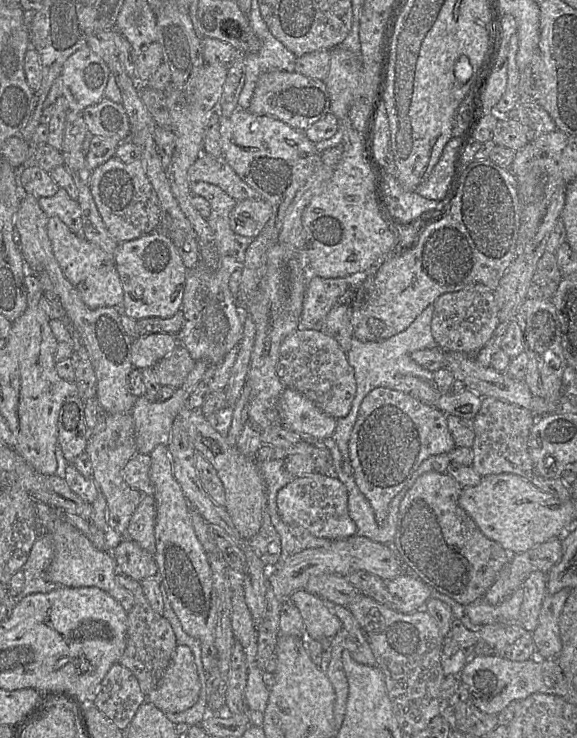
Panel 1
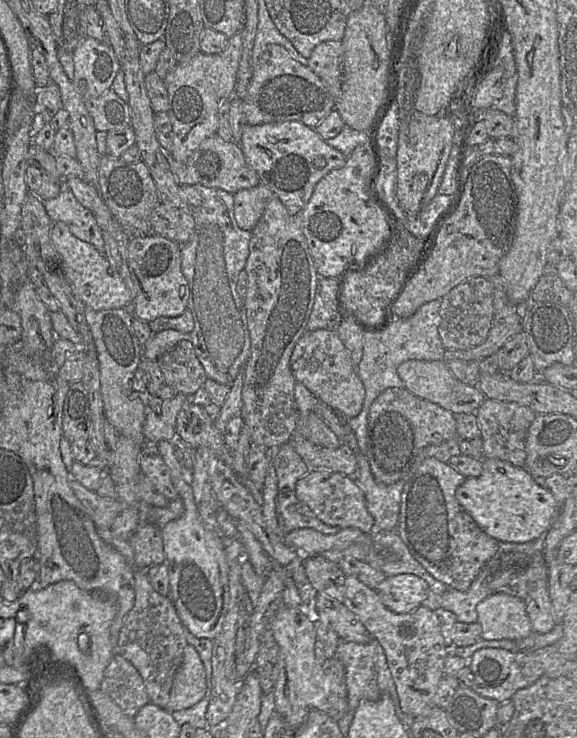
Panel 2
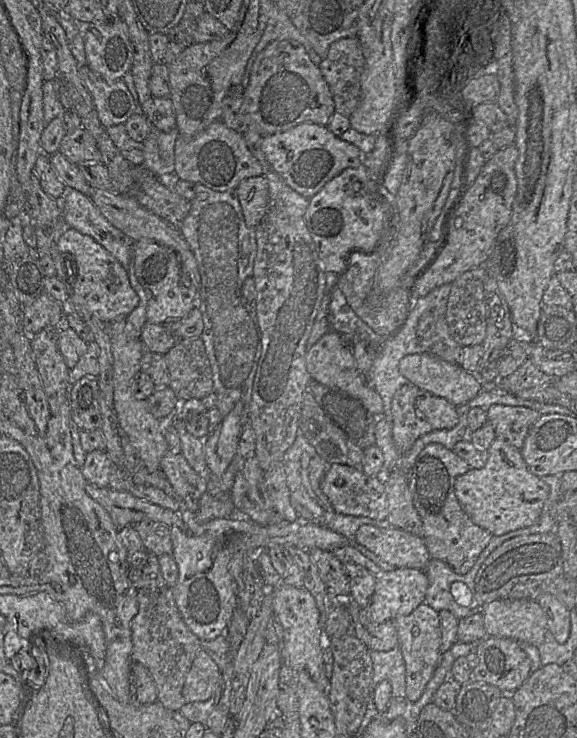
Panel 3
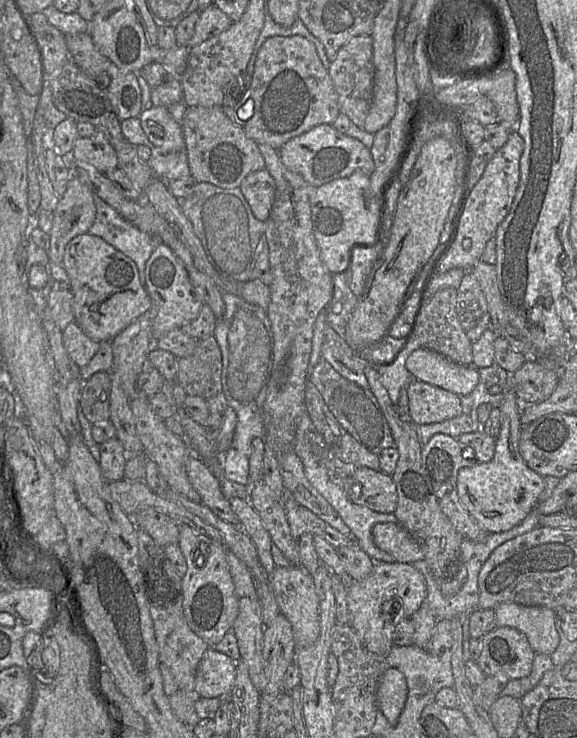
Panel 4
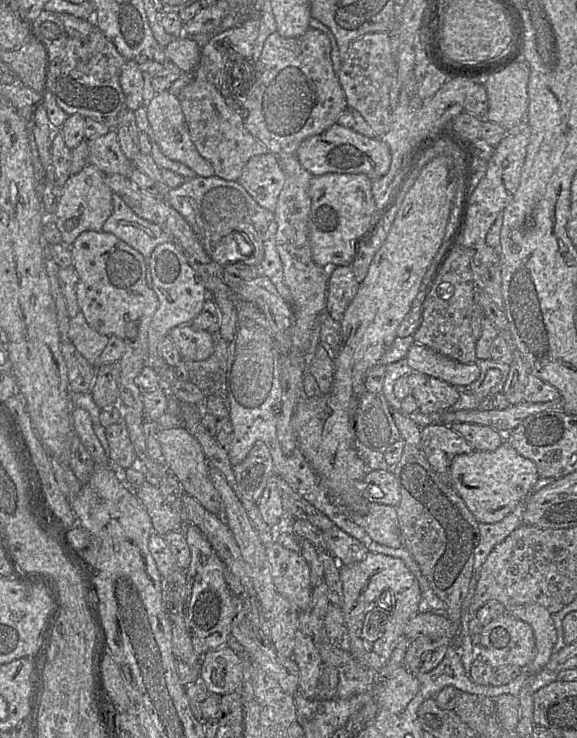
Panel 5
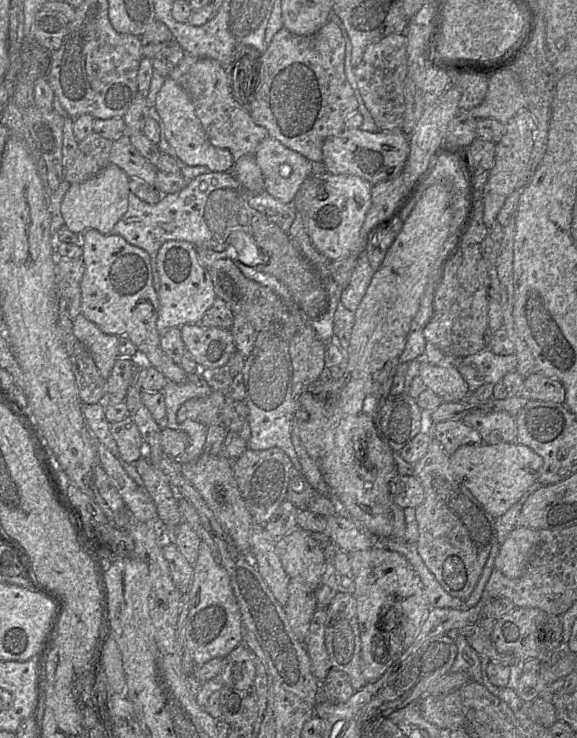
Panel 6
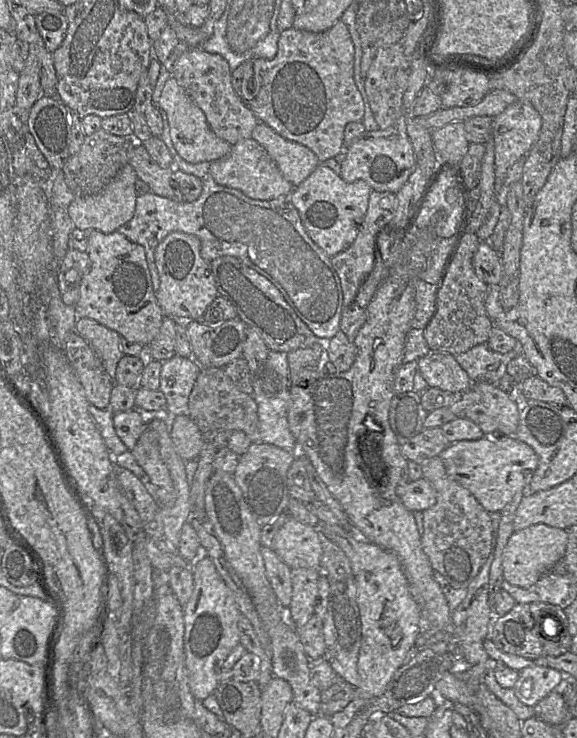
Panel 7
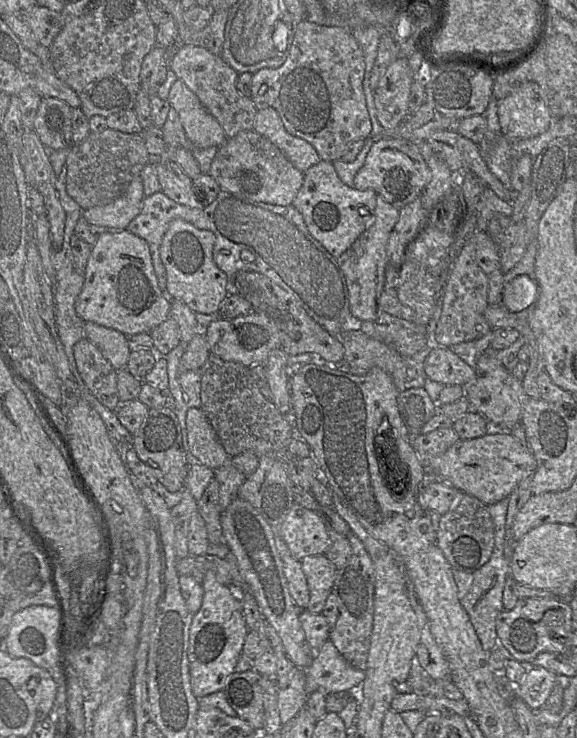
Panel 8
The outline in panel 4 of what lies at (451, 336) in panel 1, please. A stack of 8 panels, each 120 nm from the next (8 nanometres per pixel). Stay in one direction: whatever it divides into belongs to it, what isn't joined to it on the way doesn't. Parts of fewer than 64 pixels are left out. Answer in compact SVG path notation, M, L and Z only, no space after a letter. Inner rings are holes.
M469 270L457 288L456 311L468 338L475 342L490 326L485 295L475 275Z

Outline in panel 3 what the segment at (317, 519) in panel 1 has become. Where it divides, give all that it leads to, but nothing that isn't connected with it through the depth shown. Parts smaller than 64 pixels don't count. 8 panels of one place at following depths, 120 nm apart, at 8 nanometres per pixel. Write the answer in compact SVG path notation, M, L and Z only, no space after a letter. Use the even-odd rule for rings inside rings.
M343 464L328 465L320 488L337 513L374 520L385 520L389 514L385 484L378 477L365 474L361 468Z

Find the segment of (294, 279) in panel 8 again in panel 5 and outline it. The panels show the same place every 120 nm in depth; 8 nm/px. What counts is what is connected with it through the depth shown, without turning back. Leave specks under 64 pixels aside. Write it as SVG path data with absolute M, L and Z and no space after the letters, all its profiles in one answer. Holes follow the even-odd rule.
M215 175L187 179L181 186L170 189L165 201L186 220L210 257L227 236L242 234L237 236L237 249L239 252L247 247L246 252L243 250L243 259L227 262L224 270L243 280L265 276L272 281L283 299L291 303L291 294L284 281L283 265L276 248L277 223L274 212L260 206L239 181L228 181ZM118 195L112 196L113 212L103 225L102 232L117 238L140 252L149 267L155 248L171 242L171 236L160 226L138 216Z

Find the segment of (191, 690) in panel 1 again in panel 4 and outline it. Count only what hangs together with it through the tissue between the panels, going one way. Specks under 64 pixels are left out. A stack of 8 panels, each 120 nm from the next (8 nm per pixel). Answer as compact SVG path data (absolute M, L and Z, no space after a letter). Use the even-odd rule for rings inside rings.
M209 647L197 667L194 691L201 698L227 698L235 681L236 665L232 658Z

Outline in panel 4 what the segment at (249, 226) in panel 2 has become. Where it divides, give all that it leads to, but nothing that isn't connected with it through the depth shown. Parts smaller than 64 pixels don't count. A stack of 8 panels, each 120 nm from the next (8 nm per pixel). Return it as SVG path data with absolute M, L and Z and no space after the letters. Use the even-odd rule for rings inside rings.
M266 169L251 172L239 187L254 216L260 221L266 221L275 197L275 181L270 173Z

